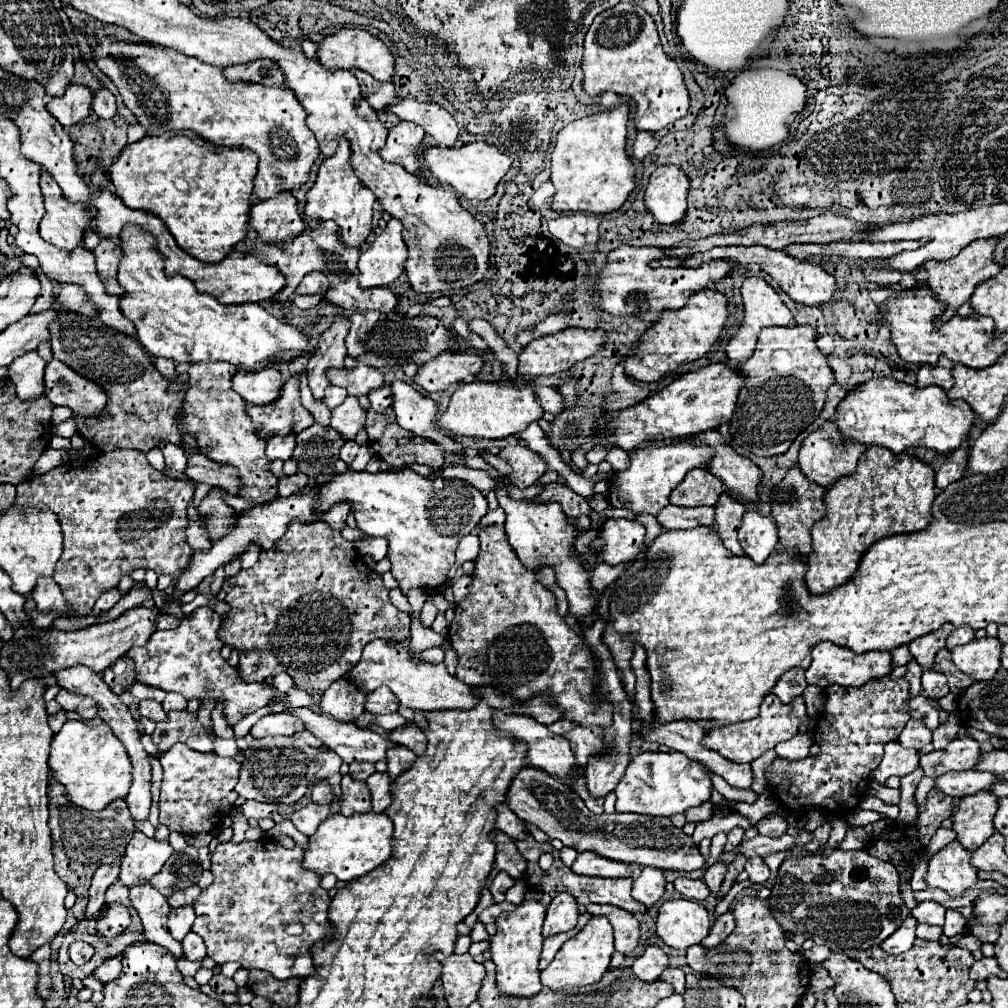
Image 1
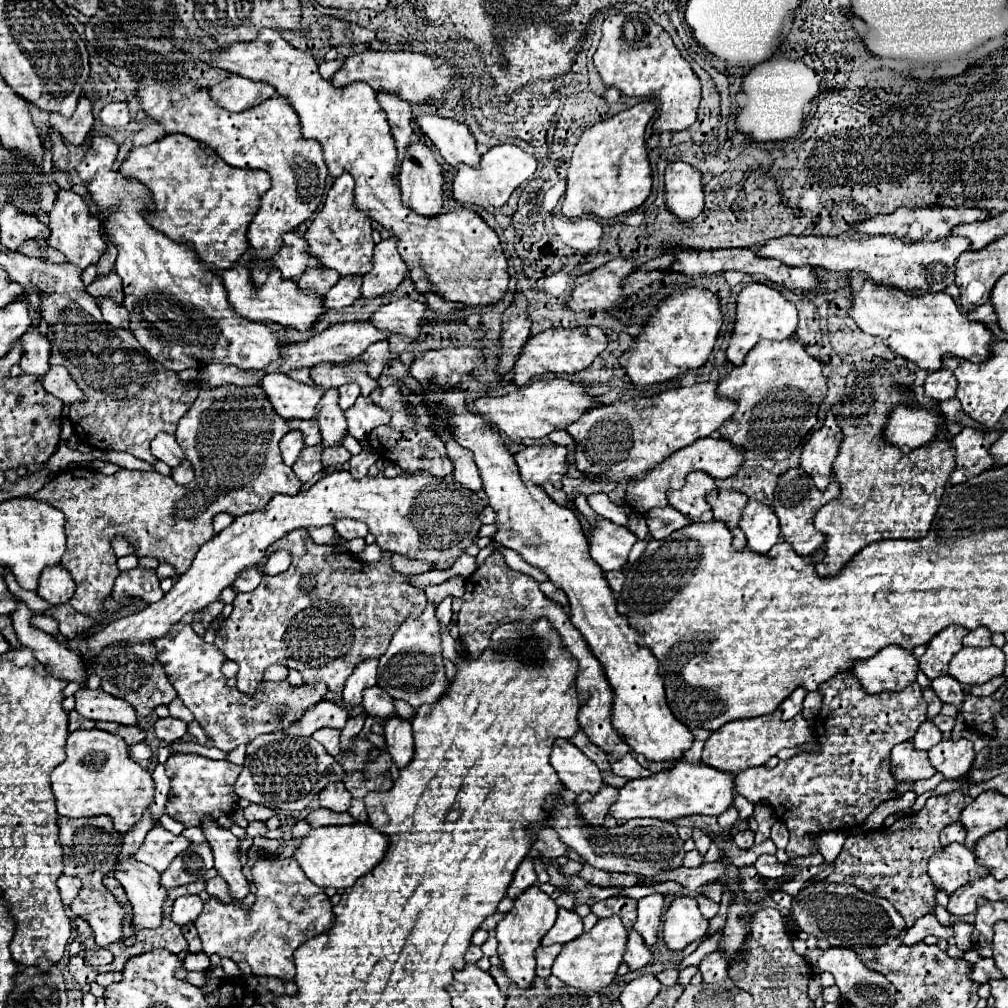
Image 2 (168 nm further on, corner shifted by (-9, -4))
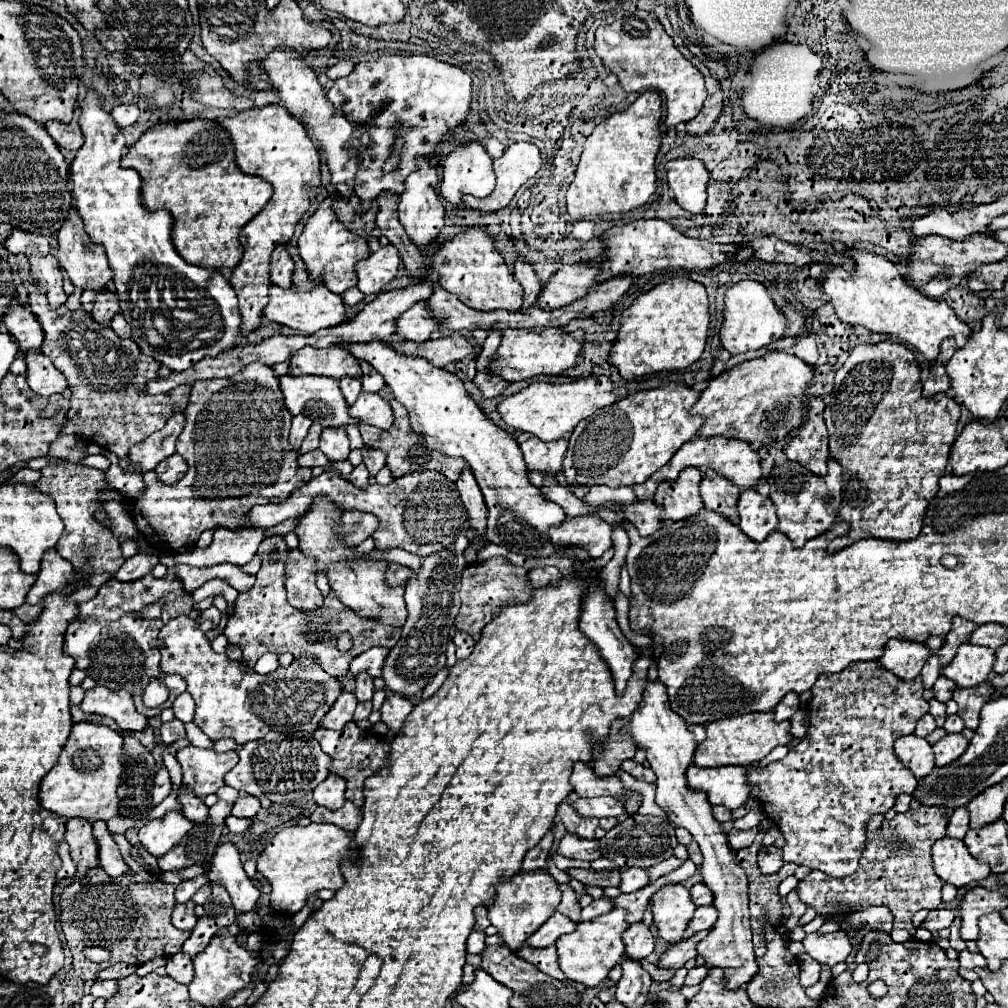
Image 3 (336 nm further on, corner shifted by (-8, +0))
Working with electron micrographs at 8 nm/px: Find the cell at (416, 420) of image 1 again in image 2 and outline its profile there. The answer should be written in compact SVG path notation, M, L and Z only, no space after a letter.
M440 429L440 439L446 443L448 449L448 457L454 463L454 479L462 485L472 489L474 493L482 491L482 481L480 481L480 473L476 469L476 463L472 459L472 453L468 453L468 449L460 447L454 437L448 433L448 429Z

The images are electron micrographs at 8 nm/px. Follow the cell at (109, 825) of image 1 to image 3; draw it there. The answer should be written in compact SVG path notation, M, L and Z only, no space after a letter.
M83 817L67 819L65 841L71 847L71 859L77 867L77 877L99 867L99 841L93 837L93 825Z

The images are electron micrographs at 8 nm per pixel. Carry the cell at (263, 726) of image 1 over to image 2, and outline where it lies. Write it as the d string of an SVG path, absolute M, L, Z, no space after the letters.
M320 701L310 711L306 711L298 723L288 727L286 733L298 735L298 737L310 737L316 729L322 729L322 727L344 729L346 719L348 719L348 709L344 705L338 705L332 701Z

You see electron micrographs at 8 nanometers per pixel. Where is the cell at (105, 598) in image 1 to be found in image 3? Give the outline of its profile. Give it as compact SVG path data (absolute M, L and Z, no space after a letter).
M137 553L121 565L121 569L117 571L115 577L119 581L137 581L137 579L141 579L153 571L153 567L159 563L157 557L159 557L157 553L151 553L151 555Z

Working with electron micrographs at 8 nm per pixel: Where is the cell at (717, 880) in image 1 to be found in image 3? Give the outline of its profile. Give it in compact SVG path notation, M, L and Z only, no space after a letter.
M695 883L691 887L691 899L695 901L695 905L713 905L713 891L703 885L703 883Z

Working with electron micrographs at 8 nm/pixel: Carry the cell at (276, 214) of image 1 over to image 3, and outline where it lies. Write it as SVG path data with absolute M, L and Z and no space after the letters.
M279 245L271 255L271 283L287 289L291 287L291 275L295 269L295 261L287 251L287 245Z

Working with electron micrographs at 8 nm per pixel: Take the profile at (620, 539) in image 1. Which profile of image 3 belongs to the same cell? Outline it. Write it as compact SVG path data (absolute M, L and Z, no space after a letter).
M581 515L551 529L555 545L579 545L589 551L591 559L601 557L611 545L611 525L597 515Z

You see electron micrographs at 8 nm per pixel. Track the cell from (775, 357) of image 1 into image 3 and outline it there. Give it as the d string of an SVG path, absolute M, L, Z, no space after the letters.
M767 351L759 359L739 363L733 369L727 369L721 375L713 377L709 381L707 389L701 393L701 397L693 405L691 413L705 417L705 423L699 429L701 437L723 435L723 437L733 437L733 439L745 441L753 447L773 445L777 441L787 439L787 435L793 435L801 427L801 423L803 423L803 397L807 395L807 389L811 387L811 383L813 383L813 367L811 365L807 365L799 357L789 355L785 351Z

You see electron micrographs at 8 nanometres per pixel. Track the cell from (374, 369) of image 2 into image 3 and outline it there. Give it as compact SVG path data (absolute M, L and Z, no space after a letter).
M361 361L361 369L363 369L363 379L361 379L363 391L373 391L373 393L377 393L381 387L385 387L383 377L381 377L369 363Z

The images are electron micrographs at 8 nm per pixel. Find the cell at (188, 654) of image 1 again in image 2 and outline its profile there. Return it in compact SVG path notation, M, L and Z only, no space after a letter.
M186 623L172 627L168 631L168 637L160 637L160 641L154 641L154 645L168 681L178 691L178 697L194 713L206 737L214 741L214 747L222 751L232 751L242 743L246 745L260 733L288 729L292 721L298 721L328 693L328 687L324 683L294 687L288 681L262 681L254 695L244 695L236 687L226 685L226 677L220 671L222 663L226 661L224 653L220 653L216 645L210 645L202 637L198 637Z

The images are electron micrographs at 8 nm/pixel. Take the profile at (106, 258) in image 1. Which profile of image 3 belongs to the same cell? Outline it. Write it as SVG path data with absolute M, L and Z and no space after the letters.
M103 289L101 293L97 293L97 299L95 299L95 307L91 311L93 319L103 323L103 325L109 325L111 317L119 313L119 297L115 291L111 289Z

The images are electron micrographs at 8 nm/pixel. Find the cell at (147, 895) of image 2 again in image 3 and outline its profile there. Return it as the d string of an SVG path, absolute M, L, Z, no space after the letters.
M95 821L93 823L93 833L99 841L99 861L101 861L101 867L105 869L105 873L111 875L111 877L121 877L121 875L131 873L129 865L121 857L117 843L113 841L113 837L107 829L107 823L105 821Z

